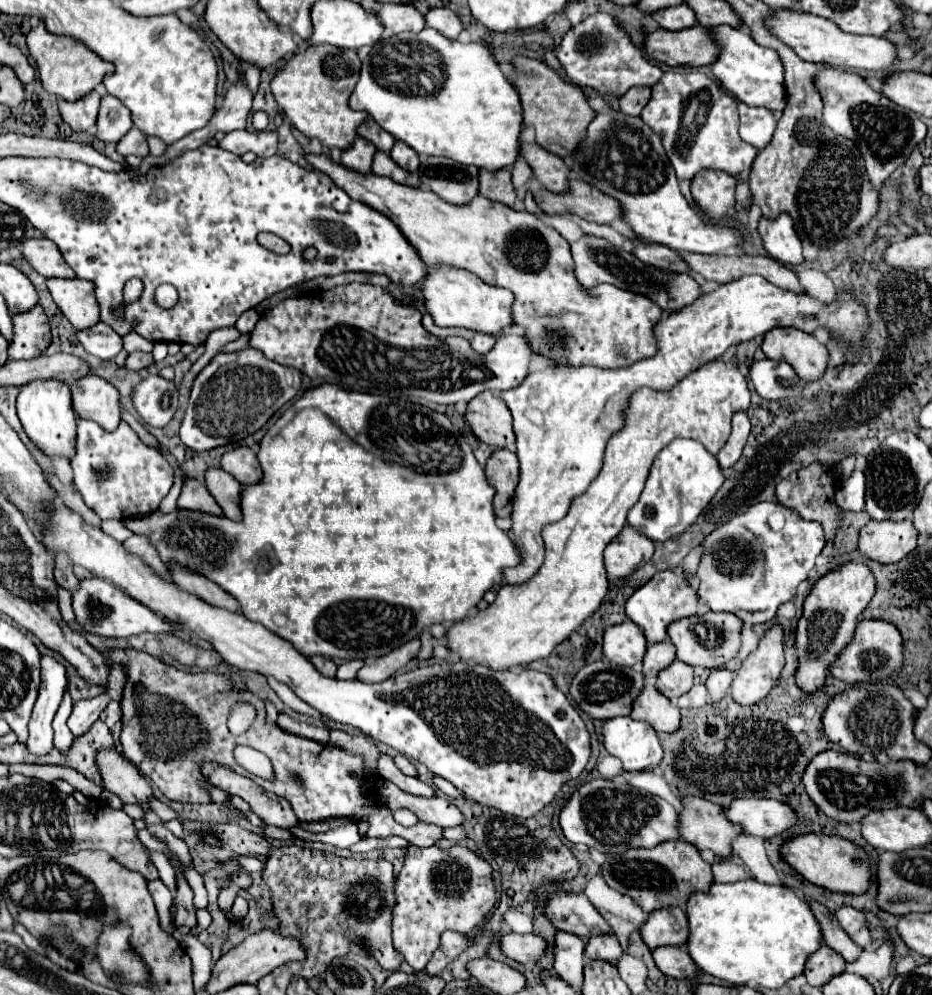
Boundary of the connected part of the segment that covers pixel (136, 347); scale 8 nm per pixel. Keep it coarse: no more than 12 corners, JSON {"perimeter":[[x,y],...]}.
{"perimeter":[[136,333],[122,337],[124,349],[152,351],[154,343]]}

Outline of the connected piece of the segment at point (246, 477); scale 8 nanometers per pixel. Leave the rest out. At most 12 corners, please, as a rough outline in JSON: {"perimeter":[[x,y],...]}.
{"perimeter":[[250,447],[222,457],[222,469],[242,485],[262,479],[262,467]]}

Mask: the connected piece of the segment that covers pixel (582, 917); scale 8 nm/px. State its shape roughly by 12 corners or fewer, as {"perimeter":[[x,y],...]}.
{"perimeter":[[556,893],[546,917],[584,941],[612,927],[584,893]]}

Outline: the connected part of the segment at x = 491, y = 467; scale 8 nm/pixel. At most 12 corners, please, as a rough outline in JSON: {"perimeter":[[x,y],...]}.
{"perimeter":[[496,449],[486,479],[496,489],[494,511],[510,517],[518,485],[518,459]]}

